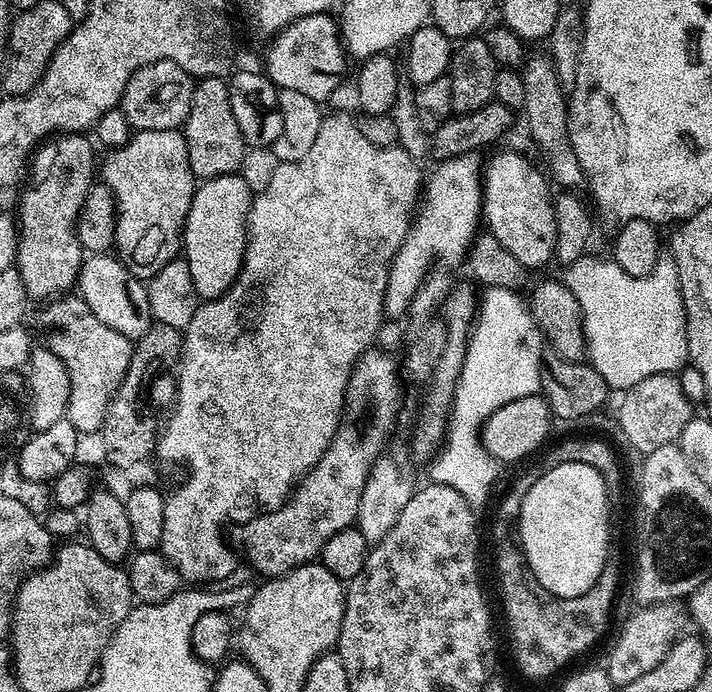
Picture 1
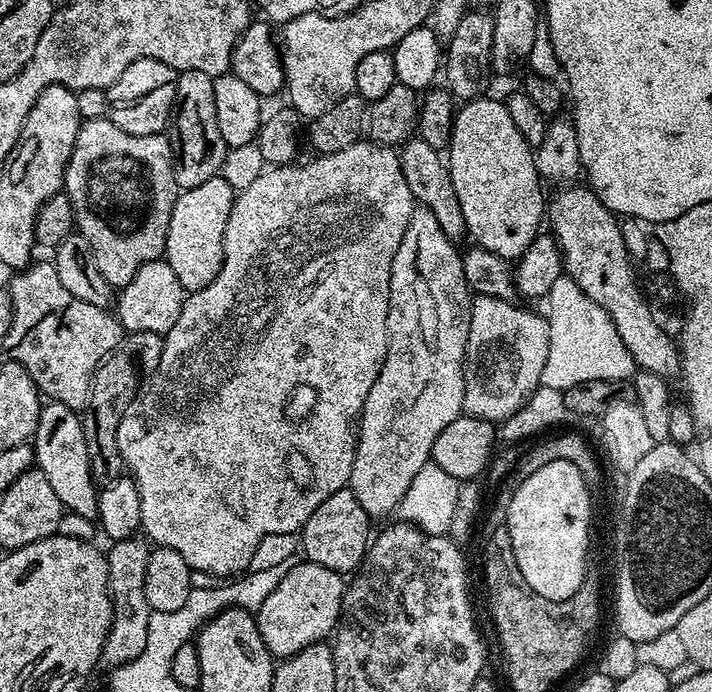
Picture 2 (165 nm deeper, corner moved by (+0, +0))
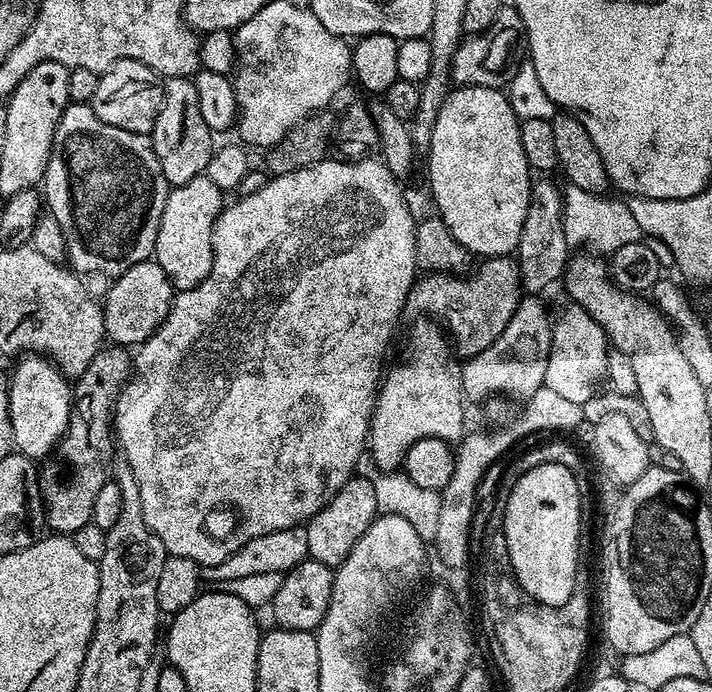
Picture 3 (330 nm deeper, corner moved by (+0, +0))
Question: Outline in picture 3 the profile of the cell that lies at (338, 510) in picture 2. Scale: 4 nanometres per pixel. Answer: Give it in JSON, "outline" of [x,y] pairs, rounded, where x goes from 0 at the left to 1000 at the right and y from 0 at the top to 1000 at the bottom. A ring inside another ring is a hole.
{"outline":[[[496,686],[494,692],[483,698],[480,708],[475,708],[475,714],[469,714],[469,720],[463,720],[463,725],[452,731],[452,737],[447,737],[447,743],[431,751],[428,769],[433,803],[468,824],[476,821],[480,812],[486,812],[492,795],[497,795],[503,777],[514,772],[514,766],[528,750],[529,731],[531,720],[525,720],[521,692]]]}

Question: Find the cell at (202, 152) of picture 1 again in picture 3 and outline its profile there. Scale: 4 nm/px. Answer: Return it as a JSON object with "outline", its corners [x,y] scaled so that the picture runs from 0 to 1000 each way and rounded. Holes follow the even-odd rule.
{"outline":[[[237,110],[230,116],[228,159],[222,159],[222,171],[213,184],[211,201],[216,223],[222,223],[222,240],[228,240],[228,251],[233,251],[233,263],[242,272],[256,269],[267,263],[267,257],[278,257],[291,250],[301,218],[301,194],[289,182],[284,159],[278,155],[274,114]]]}

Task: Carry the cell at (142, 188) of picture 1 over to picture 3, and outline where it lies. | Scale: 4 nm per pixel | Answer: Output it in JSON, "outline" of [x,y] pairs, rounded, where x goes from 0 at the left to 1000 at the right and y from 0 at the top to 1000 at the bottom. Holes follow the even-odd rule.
{"outline":[[[97,149],[96,156],[87,165],[79,189],[79,207],[73,210],[73,221],[67,230],[67,238],[62,247],[59,262],[59,289],[66,305],[87,327],[87,338],[93,338],[93,376],[108,395],[142,393],[150,402],[170,399],[183,384],[188,384],[201,376],[215,374],[219,351],[222,350],[222,327],[228,321],[228,303],[233,303],[233,286],[239,276],[239,267],[233,263],[233,251],[228,251],[228,240],[222,240],[222,223],[216,223],[212,201],[206,195],[183,188],[166,188],[166,182],[143,176],[138,165],[132,165],[128,149]]]}

